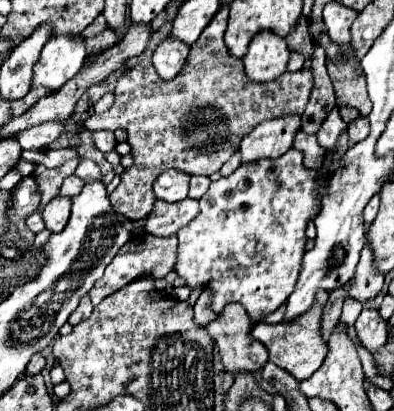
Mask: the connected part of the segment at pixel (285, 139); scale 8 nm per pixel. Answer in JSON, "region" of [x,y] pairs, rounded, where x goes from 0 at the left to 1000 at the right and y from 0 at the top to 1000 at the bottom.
{"region":[[[751,275],[665,294],[640,324],[629,324],[614,338],[609,348],[614,392],[629,397],[665,382],[695,387],[721,377],[741,358],[746,333],[761,319],[761,304],[766,304],[766,285]]]}

